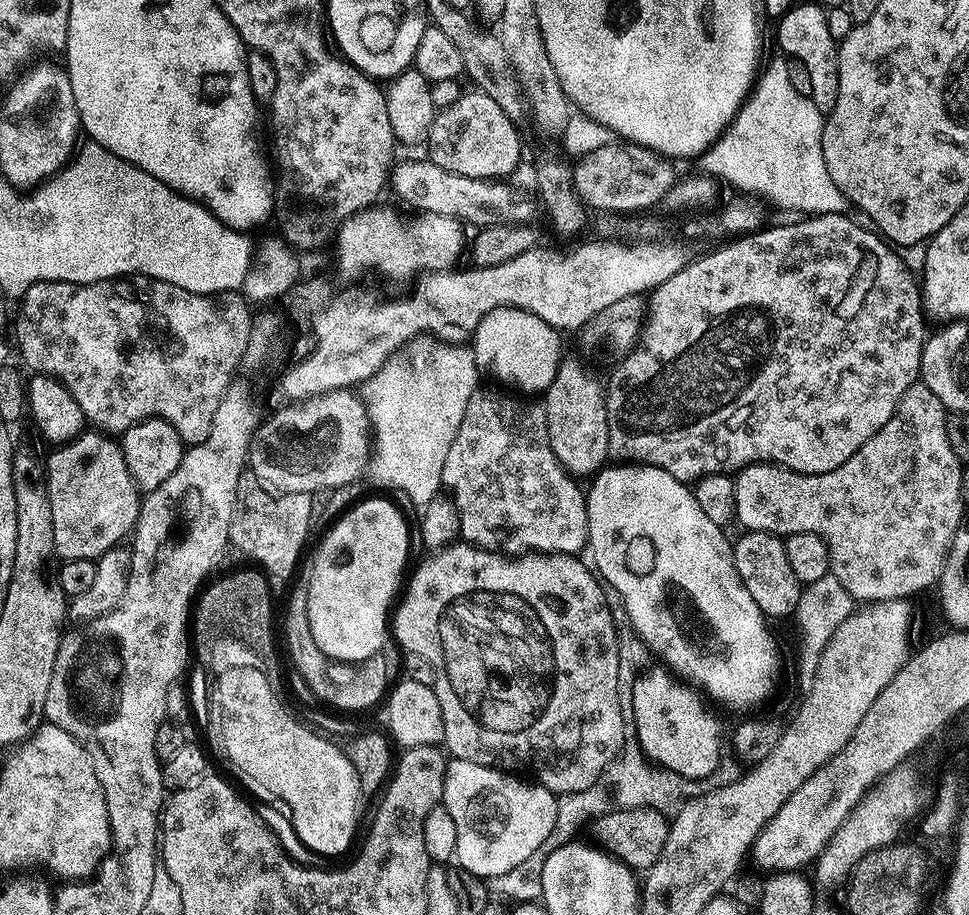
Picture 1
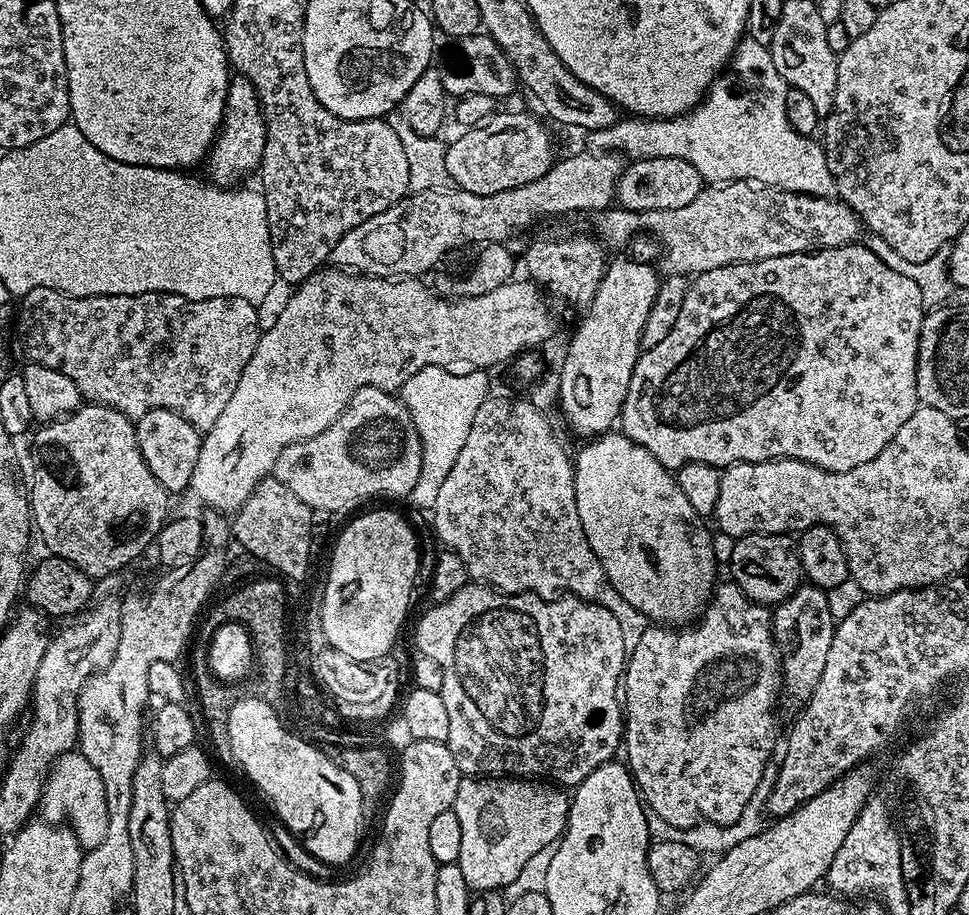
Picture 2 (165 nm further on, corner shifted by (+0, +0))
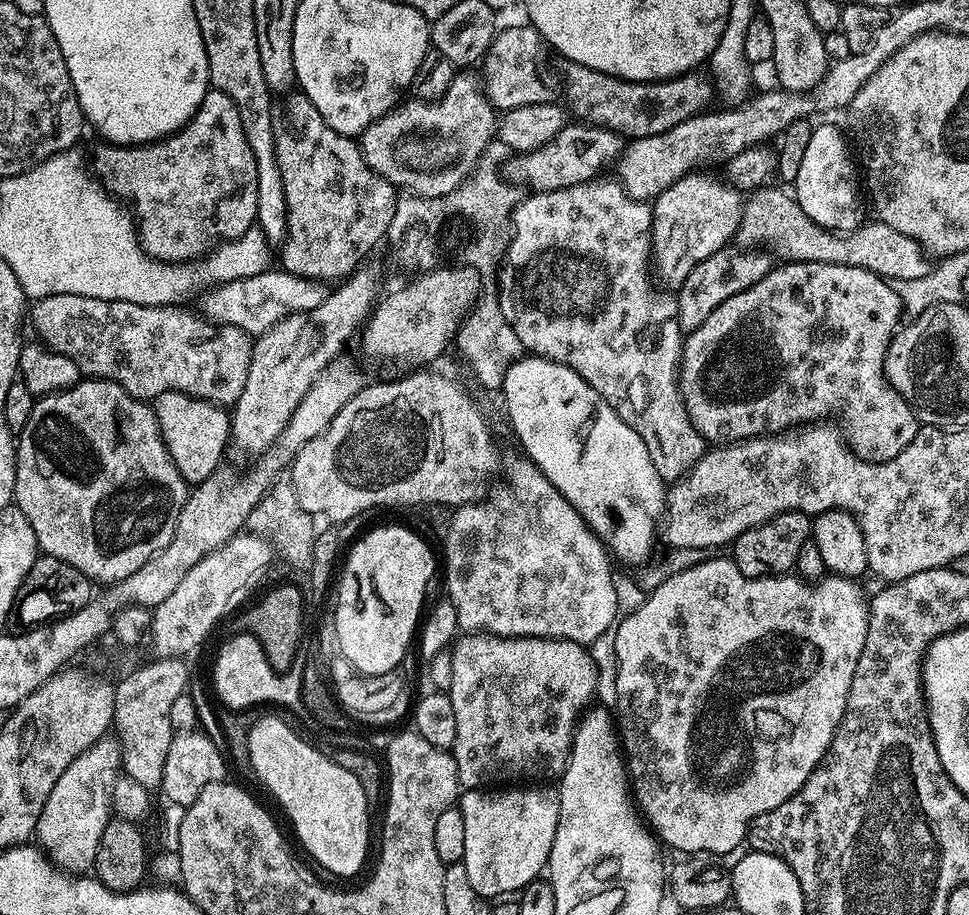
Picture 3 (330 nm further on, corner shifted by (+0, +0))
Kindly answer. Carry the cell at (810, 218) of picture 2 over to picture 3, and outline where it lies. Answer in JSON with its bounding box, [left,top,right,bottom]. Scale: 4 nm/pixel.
[734,187,930,282]

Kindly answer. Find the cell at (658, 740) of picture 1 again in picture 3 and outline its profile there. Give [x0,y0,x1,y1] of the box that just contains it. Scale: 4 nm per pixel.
[612,559,868,852]

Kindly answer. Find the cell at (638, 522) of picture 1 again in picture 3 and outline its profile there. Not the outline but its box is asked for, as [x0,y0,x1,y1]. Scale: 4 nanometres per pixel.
[502,355,666,566]

